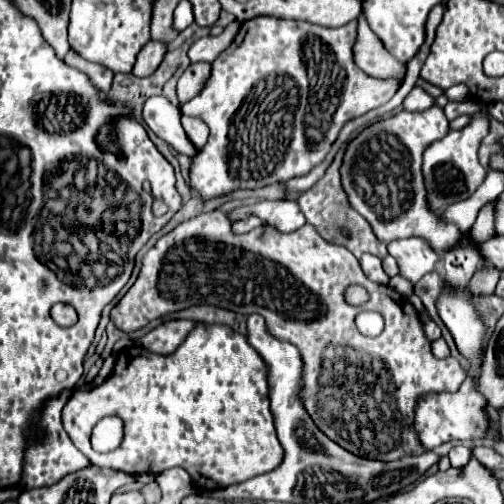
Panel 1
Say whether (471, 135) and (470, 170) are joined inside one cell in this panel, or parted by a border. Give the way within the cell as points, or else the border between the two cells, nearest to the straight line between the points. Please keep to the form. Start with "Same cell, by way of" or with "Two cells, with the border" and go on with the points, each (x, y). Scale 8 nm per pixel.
Same cell, by way of (463, 148)

